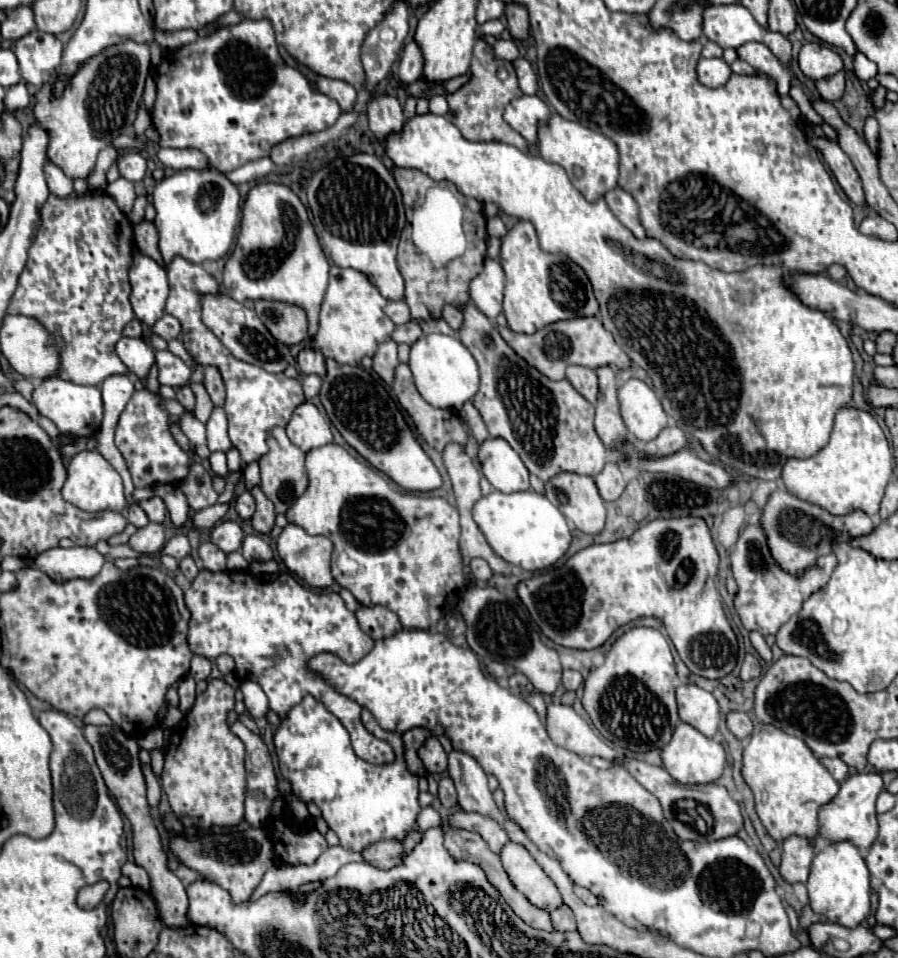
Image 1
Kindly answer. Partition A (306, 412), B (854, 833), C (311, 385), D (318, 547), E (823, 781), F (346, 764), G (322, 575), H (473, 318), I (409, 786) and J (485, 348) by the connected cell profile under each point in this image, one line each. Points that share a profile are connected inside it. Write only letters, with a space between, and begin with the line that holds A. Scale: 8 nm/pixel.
A
B
C
D G
E
F I
H J

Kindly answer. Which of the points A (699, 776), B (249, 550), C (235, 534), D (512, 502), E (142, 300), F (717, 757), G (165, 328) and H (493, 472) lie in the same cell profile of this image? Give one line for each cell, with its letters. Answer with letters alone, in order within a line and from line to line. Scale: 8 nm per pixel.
A F
B
C
D
E
G
H

